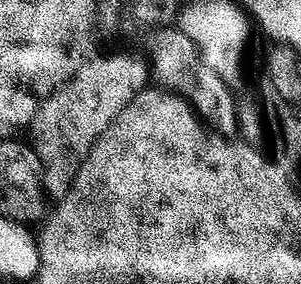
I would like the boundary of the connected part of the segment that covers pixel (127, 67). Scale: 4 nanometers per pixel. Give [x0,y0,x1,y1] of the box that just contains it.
[33,53,153,198]

